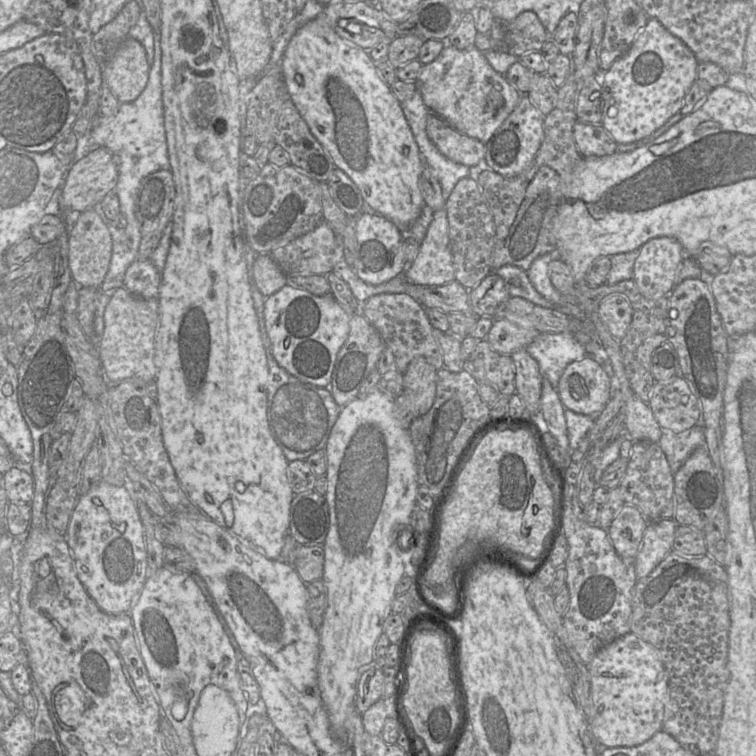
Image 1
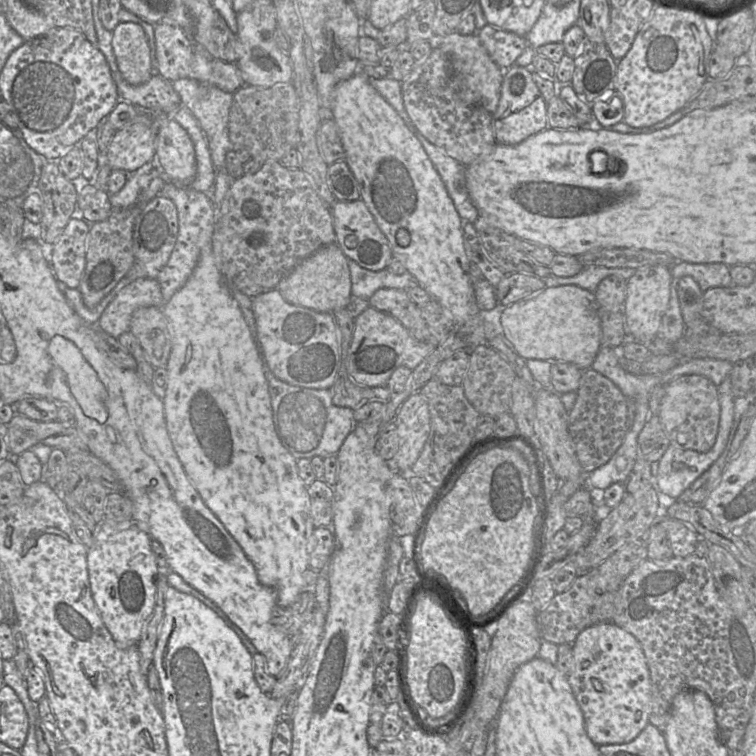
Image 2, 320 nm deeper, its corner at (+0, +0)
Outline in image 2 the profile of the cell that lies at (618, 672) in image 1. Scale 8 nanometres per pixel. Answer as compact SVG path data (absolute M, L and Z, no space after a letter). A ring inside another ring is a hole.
M613 622L593 624L572 643L572 666L567 681L582 711L586 734L597 746L626 744L649 724L651 681L639 641Z

